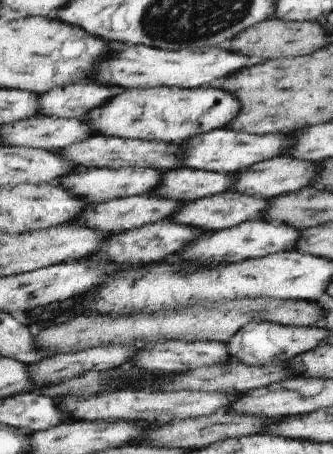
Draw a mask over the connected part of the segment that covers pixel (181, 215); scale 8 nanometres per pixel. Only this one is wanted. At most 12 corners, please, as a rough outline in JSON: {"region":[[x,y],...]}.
{"region":[[231,189],[181,202],[169,220],[202,232],[261,219],[267,199]]}

